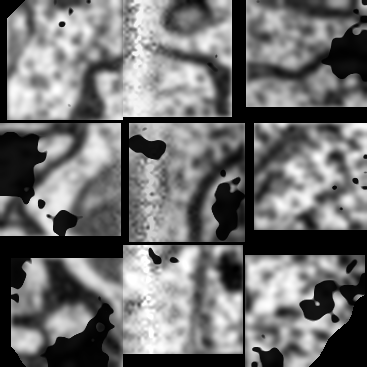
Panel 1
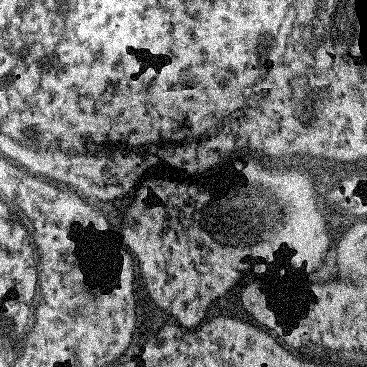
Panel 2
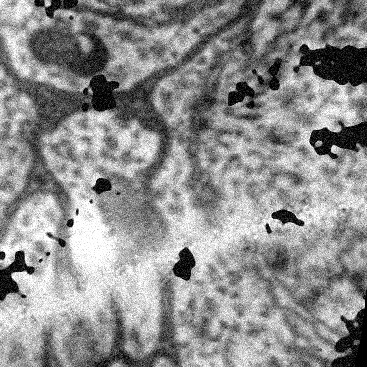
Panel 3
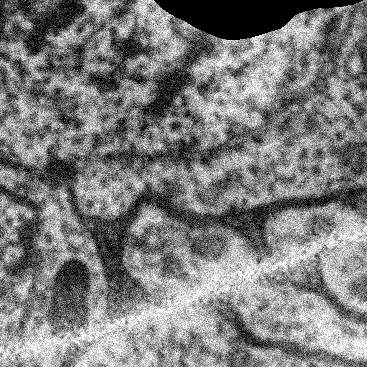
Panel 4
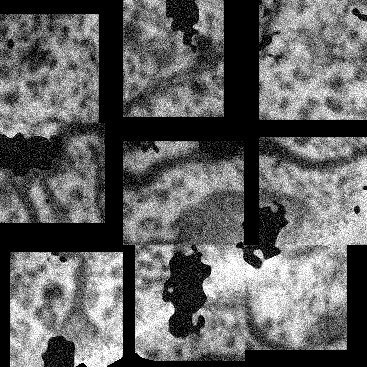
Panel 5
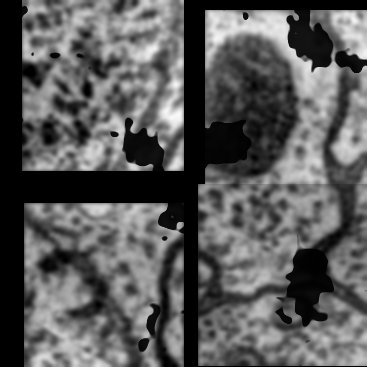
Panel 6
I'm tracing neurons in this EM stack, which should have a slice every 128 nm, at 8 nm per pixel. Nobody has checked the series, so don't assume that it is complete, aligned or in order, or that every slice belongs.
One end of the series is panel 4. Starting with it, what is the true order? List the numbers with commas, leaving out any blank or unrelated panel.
4, 3, 2, 1, 6, 5

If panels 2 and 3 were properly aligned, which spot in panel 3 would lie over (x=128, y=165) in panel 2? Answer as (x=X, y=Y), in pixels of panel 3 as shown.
(x=186, y=115)

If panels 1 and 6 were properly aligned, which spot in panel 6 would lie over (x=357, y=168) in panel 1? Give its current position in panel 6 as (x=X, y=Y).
(x=100, y=92)

